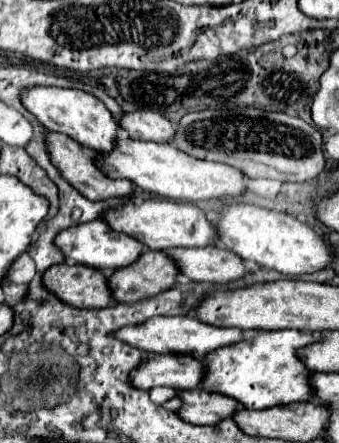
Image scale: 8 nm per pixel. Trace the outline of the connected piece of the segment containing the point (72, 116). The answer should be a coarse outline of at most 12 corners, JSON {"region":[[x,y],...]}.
{"region":[[30,88],[22,104],[50,130],[112,152],[120,122],[92,94]]}

